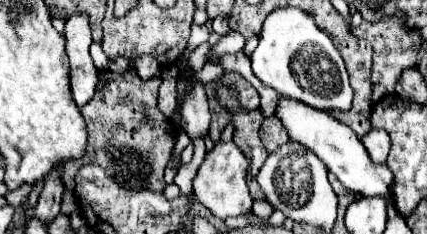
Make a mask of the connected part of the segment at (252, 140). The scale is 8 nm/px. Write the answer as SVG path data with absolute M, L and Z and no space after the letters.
M228 85L216 89L218 93L218 101L228 109L228 113L232 115L232 125L234 125L234 143L240 147L240 151L248 157L250 161L250 193L252 199L264 199L264 193L260 189L260 185L256 183L256 175L258 169L262 167L262 163L266 161L268 153L258 137L258 129L264 121L264 115L260 109L254 111L246 111L242 109L242 105L238 103L238 99L234 99L234 89L230 89Z

